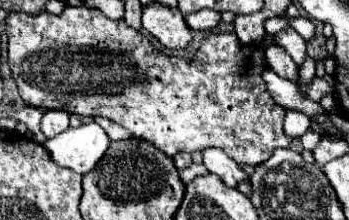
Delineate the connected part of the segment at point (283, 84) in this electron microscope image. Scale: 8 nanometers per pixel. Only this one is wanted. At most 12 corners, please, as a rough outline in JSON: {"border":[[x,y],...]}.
{"border":[[265,70],[263,80],[277,104],[307,116],[329,116],[319,102],[303,98],[295,82]]}

